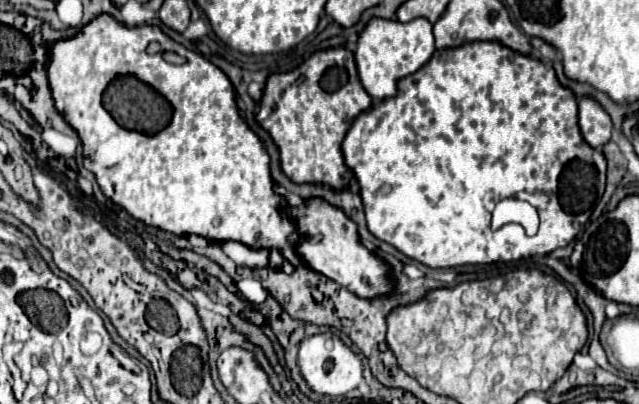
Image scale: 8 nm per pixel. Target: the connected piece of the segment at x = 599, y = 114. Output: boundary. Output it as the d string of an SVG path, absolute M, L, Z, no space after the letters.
M584 95L578 101L578 119L580 119L578 125L580 125L582 137L586 143L600 149L604 143L610 141L612 119L596 99Z

